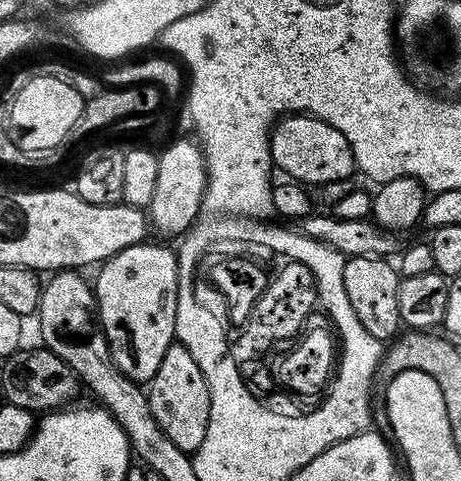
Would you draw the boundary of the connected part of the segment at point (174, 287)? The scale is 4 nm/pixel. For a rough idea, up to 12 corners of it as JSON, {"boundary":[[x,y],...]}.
{"boundary":[[147,241],[97,268],[110,356],[149,384],[176,342],[178,256]]}

